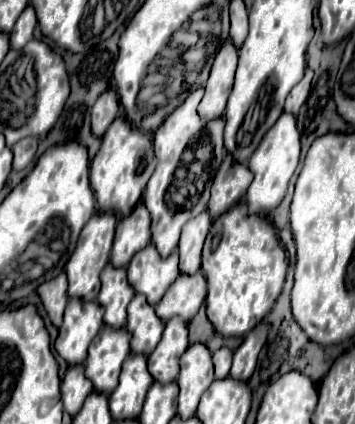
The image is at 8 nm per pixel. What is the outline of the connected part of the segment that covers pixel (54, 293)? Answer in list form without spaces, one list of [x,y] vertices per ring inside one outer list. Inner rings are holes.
[[[66,274],[56,276],[50,282],[40,284],[38,288],[38,296],[42,298],[44,310],[48,314],[48,318],[52,320],[52,324],[58,328],[62,324],[62,316],[64,316],[64,308],[68,304],[68,280]]]

